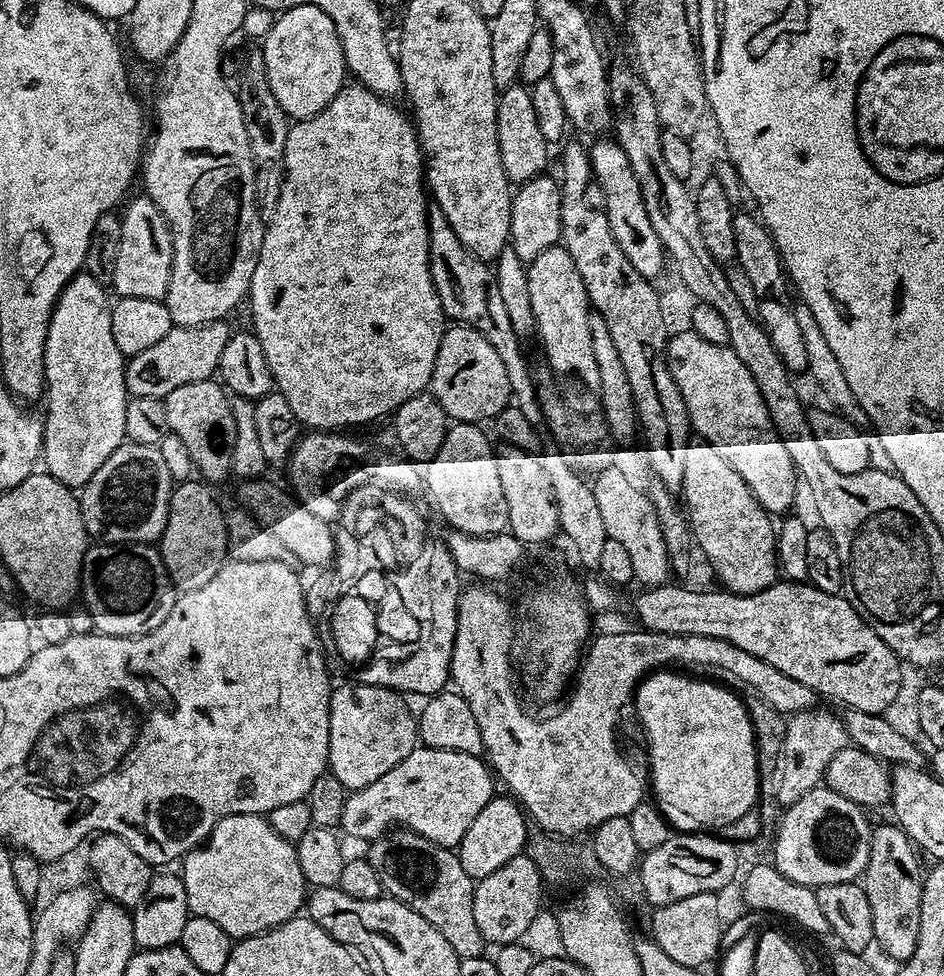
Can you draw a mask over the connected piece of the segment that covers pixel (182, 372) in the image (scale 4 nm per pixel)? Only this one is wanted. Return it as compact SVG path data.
M215 320L209 324L201 324L198 328L173 326L161 340L150 346L150 350L142 350L142 354L131 357L124 365L124 381L129 397L163 398L170 394L170 390L178 390L178 386L215 377L220 366L222 350L226 350L226 342L230 335L230 328L226 325L224 320Z

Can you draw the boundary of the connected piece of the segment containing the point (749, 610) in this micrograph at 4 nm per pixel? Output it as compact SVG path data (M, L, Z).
M667 582L659 587L649 587L647 590L641 591L641 596L636 600L636 616L644 623L641 625L650 632L669 632L670 634L678 634L681 638L699 638L702 636L722 638L726 642L738 646L738 650L746 650L746 654L754 654L754 658L762 658L762 662L770 662L770 666L782 670L782 674L790 674L790 678L798 678L798 682L806 682L806 686L813 688L821 697L829 696L832 700L841 700L845 709L853 708L863 712L884 714L889 711L887 708L899 698L900 668L902 669L900 657L890 650L890 646L886 646L886 642L882 642L880 635L852 609L852 604L843 595L823 592L807 582L777 582L770 585L766 590L751 592L745 596L741 596L739 592L719 591L695 592L692 588L679 588L674 582Z

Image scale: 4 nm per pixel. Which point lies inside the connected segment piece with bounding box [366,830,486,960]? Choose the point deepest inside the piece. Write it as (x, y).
(429, 878)

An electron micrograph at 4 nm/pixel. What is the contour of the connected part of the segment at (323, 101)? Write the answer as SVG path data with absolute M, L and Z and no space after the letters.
M307 2L297 3L294 8L285 8L277 16L280 17L273 22L272 29L265 34L264 44L262 43L264 73L284 115L293 121L305 120L321 112L340 93L340 89L345 87L346 65L340 31L326 14L322 14L322 10L318 10L318 6L310 6Z

